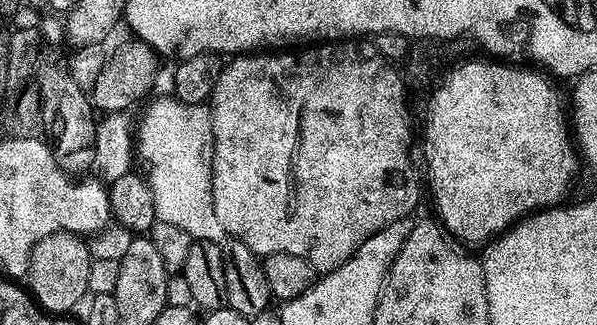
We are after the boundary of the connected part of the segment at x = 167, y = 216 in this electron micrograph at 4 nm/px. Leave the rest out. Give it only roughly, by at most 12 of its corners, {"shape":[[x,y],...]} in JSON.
{"shape":[[159,99],[140,139],[156,215],[227,236],[212,199],[205,104]]}

